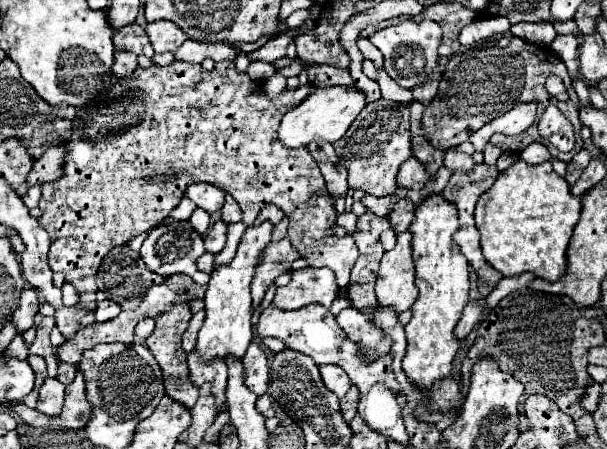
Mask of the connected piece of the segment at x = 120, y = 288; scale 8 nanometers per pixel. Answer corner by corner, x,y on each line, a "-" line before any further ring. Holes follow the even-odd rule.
119,246
119,248
115,248
115,250
105,258
105,262
101,264
101,268
99,268
99,272
97,272
97,286
99,286
99,290
103,290
103,292
107,294
107,298
113,300
113,302
117,302
121,308
137,308
137,306
141,304
143,296
147,294
147,288
153,286
153,284
163,284
165,280
167,280
167,278
155,276
155,274
149,272
147,268
143,270
143,264
141,264
141,260
139,260
139,254
131,252
129,246
-
117,252
127,254
127,258
123,258
123,260
129,262
129,266
121,268
121,272
117,272
117,268
113,268
113,266
109,264
111,260
117,258
117,256
113,256
113,254
117,254

